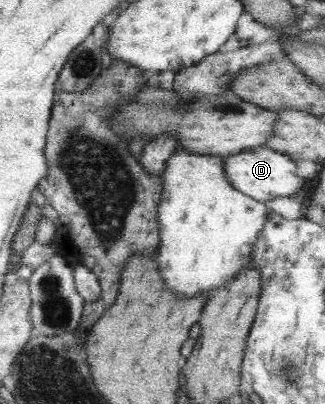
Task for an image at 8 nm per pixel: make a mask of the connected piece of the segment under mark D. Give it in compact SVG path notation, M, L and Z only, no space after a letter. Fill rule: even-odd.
M263 145L226 157L225 171L235 189L239 189L246 196L251 196L254 200L264 203L276 197L294 198L297 191L305 186L307 179L297 176L297 166L292 161L292 157L285 153Z

